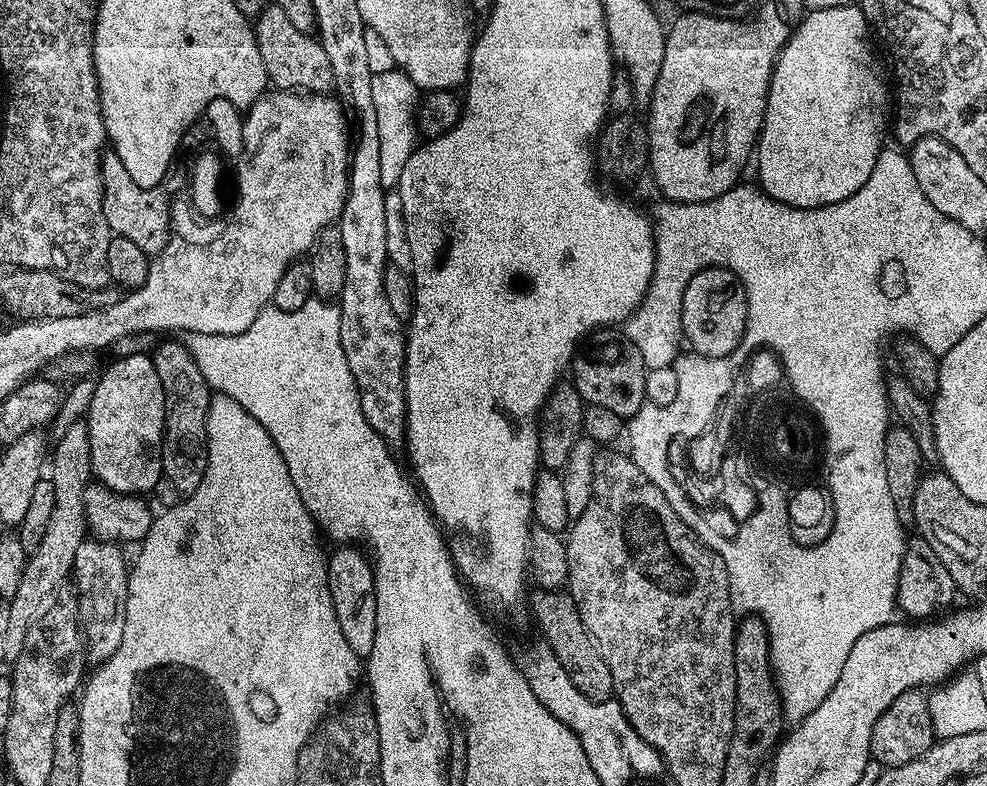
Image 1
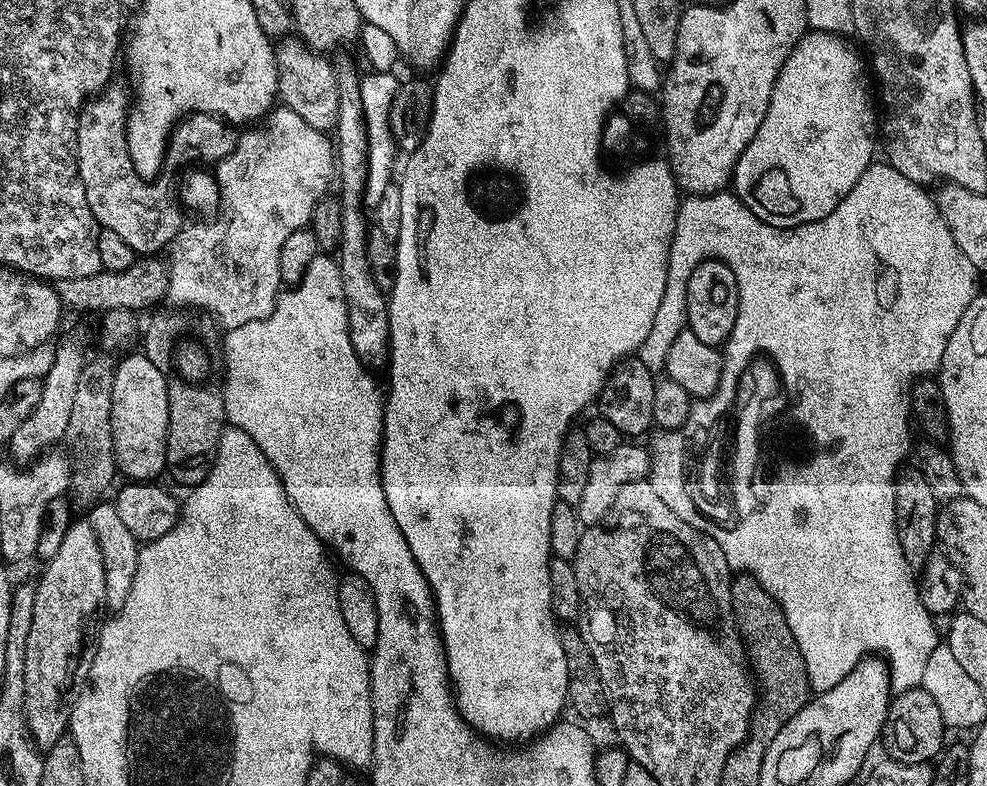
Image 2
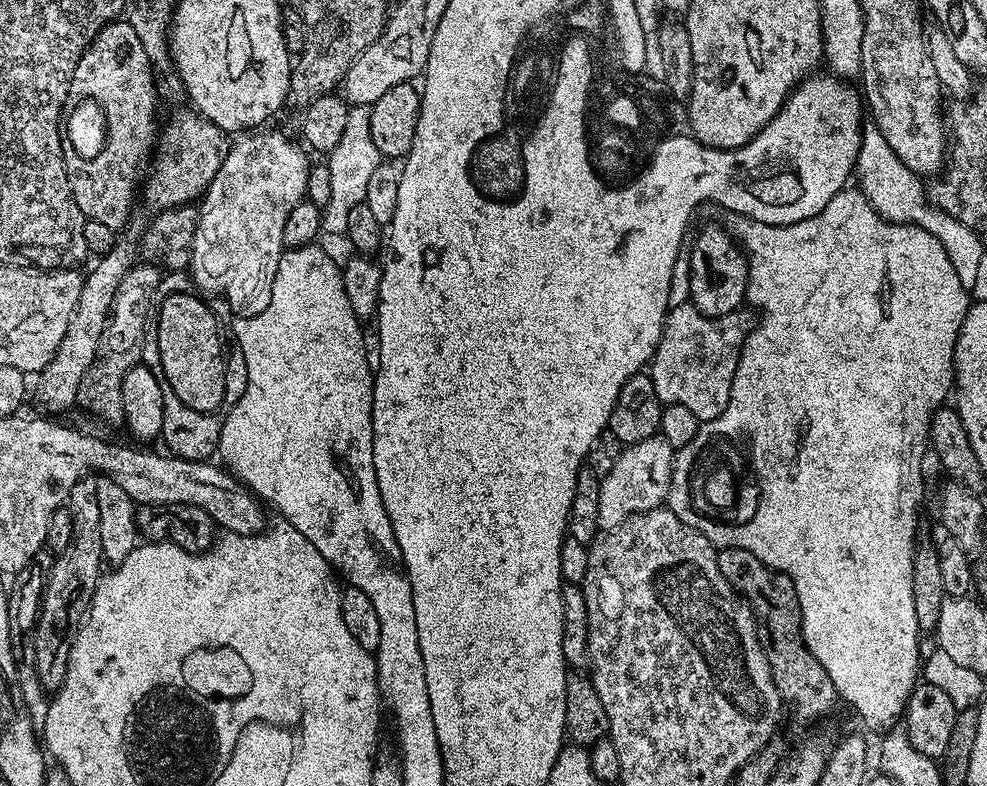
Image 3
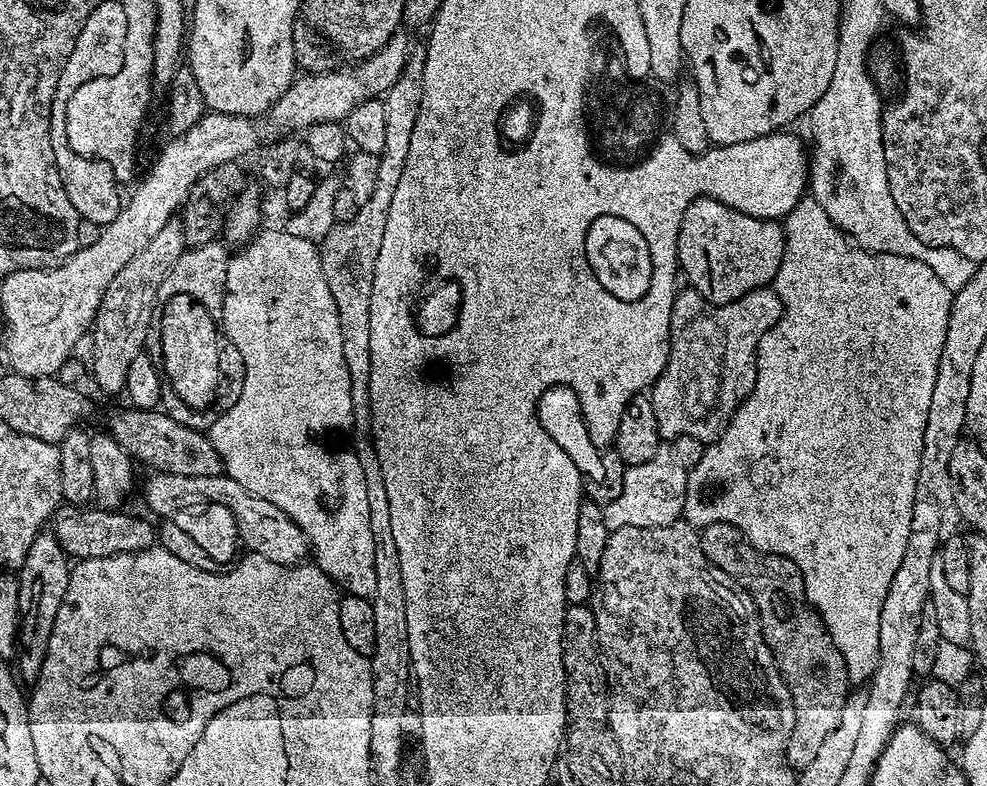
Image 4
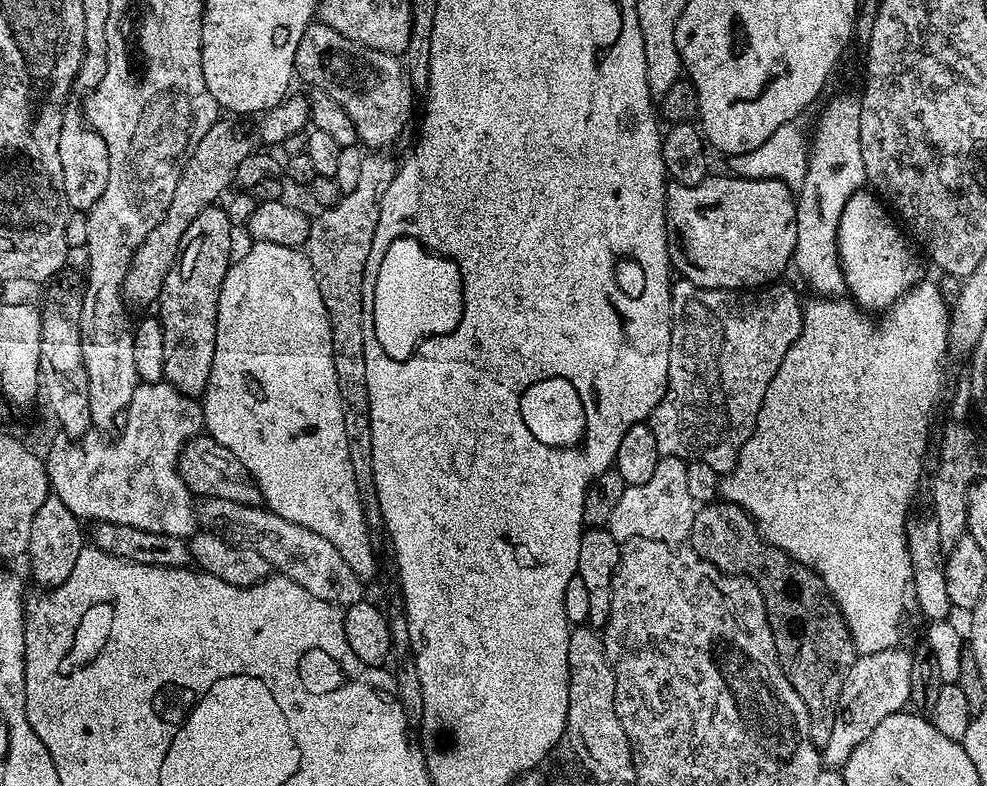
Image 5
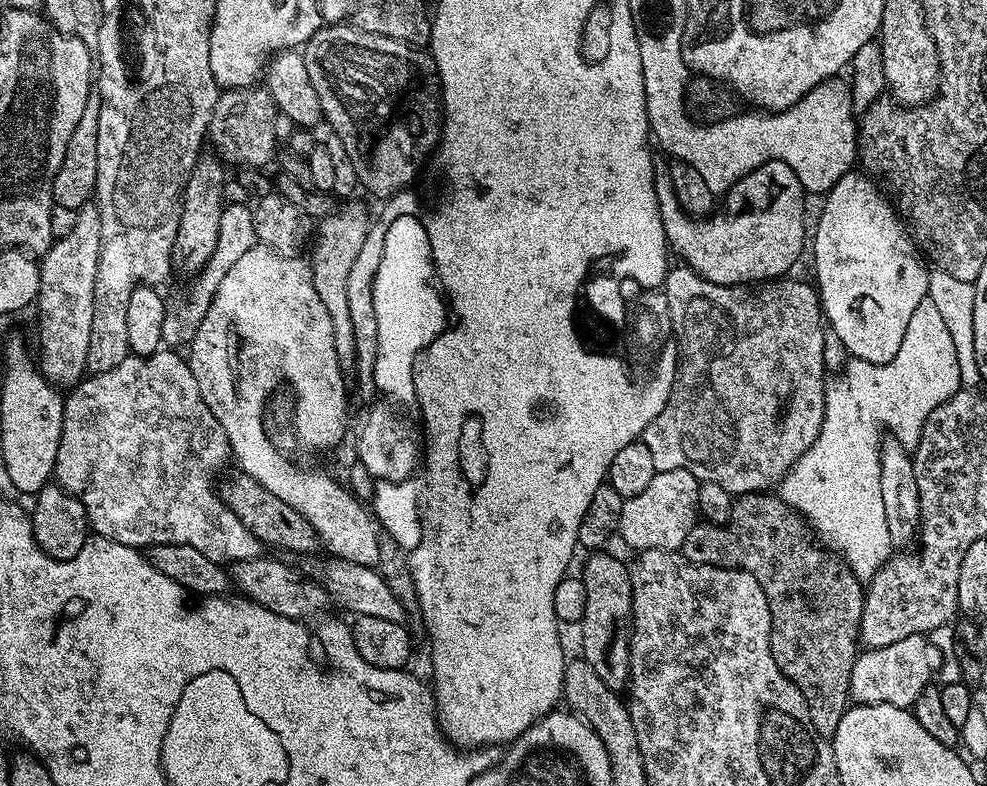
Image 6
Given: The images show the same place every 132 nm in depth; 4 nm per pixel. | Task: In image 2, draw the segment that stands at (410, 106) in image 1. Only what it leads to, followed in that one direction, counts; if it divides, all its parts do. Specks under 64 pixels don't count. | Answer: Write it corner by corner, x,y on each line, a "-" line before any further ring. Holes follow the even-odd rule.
365,23
361,27
360,46
363,46
365,54
371,66
382,72
372,72
369,76
361,75
361,100
362,100
362,114
365,120
365,136
374,138
378,147
370,154
368,159
368,173
366,174
366,182
364,183
363,201
369,204
368,208
375,210
380,200
382,199
382,192
388,183
393,179
392,176
392,159
398,153
398,145
392,139
392,132
389,130
388,119
390,118
390,110
392,103
396,97
396,90
398,87
398,80
395,80
390,73
384,72
390,69
396,56
399,57
399,49
396,48
396,43
389,36
387,32
381,27
374,26
370,23

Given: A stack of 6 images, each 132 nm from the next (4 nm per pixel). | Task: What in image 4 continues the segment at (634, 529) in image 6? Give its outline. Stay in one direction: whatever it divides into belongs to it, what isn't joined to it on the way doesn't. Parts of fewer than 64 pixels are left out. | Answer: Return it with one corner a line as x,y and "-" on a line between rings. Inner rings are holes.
668,446
661,447
660,451
654,454
654,458
650,458
650,462
644,462
642,466
625,467
622,494
618,494
614,502
603,505
608,531
616,532
626,526
653,528
677,523
684,515
687,481
688,468

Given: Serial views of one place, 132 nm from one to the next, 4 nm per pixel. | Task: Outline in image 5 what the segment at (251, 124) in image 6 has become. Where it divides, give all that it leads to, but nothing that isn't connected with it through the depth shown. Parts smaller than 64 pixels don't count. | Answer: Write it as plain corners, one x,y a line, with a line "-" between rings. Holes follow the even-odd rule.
228,118
217,119
215,124
206,130
206,134
198,142
198,146
184,163
178,188
170,202
170,210
154,230
141,242
132,256
132,264
124,279
124,298
129,305
152,304
155,305
160,298
160,291
164,285
166,274
180,259
184,235
190,230
190,222
202,214
202,210
215,205
216,200
228,187
233,187
235,170
242,160
254,151
254,145
240,133
240,128

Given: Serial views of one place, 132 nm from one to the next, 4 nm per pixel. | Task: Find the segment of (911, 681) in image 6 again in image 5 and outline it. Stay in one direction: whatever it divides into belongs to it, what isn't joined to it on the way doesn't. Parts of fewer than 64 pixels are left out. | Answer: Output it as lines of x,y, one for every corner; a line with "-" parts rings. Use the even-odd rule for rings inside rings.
897,646
894,648
887,648
886,650
878,650
874,654
866,654
865,656
857,655
855,659
852,661
852,665
850,666
850,674
846,674
846,682
842,682
842,694
840,696
835,697
834,704
836,704
836,713
832,716
832,729
828,732
828,741
825,744
822,744
822,759
825,765
828,766
842,766
847,760
850,758
850,754
859,746
859,744
864,741
868,737
868,734
874,730
874,726
876,725
877,718
883,716
892,716
896,712
905,711
909,707
910,704
910,666
912,665
912,652
906,650
903,652
903,647
-
863,712
869,712
870,715
868,717
863,716

